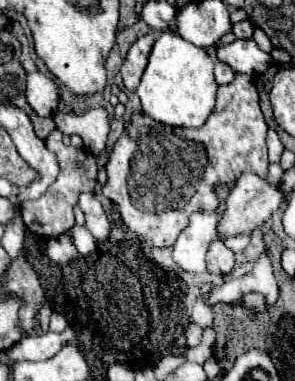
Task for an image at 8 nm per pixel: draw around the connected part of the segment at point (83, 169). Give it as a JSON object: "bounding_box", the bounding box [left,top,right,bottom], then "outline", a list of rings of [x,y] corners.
{"bounding_box":[20,130,98,238],"outline":[[[54,130],[48,136],[48,148],[56,154],[58,164],[60,164],[60,174],[56,178],[56,182],[46,190],[46,194],[42,194],[36,200],[26,200],[20,206],[20,212],[24,216],[24,222],[28,226],[30,232],[50,238],[50,236],[58,236],[62,232],[66,232],[68,228],[72,228],[74,224],[74,206],[78,202],[78,194],[84,190],[94,190],[96,180],[98,180],[98,166],[96,166],[96,158],[94,154],[86,152],[84,148],[74,148],[74,146],[66,146],[62,142],[62,134],[58,130]]]}

